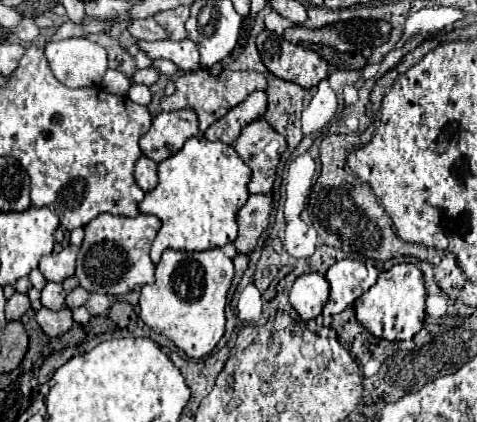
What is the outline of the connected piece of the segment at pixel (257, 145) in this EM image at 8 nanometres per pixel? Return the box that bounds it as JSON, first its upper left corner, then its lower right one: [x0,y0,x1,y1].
[233,119,287,193]

